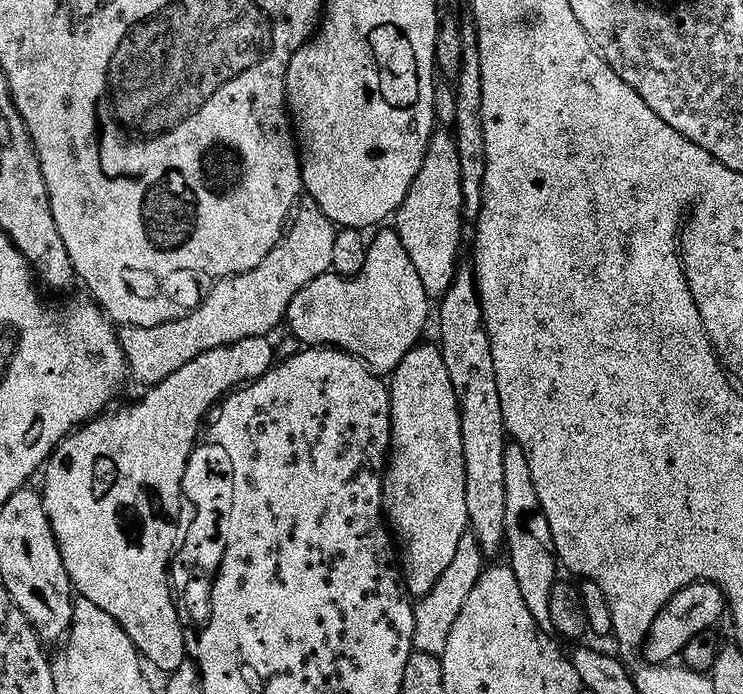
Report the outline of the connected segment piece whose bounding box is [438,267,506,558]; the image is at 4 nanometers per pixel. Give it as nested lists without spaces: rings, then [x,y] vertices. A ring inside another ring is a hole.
[[[461,267],[457,271],[452,285],[439,301],[438,347],[444,353],[444,361],[450,370],[450,382],[454,382],[454,394],[460,400],[462,446],[466,458],[466,510],[470,531],[478,538],[485,557],[492,558],[506,544],[506,429],[502,418],[502,398],[498,394],[498,378],[494,370],[492,343],[480,305],[478,280],[473,269],[468,268]]]

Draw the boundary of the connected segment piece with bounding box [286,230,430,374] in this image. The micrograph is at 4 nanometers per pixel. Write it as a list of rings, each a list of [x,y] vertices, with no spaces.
[[[395,230],[379,232],[375,233],[376,237],[371,237],[366,266],[357,276],[349,278],[329,274],[310,282],[310,286],[302,289],[294,302],[290,302],[286,324],[292,327],[291,335],[301,345],[348,352],[364,361],[373,372],[391,374],[400,365],[402,358],[406,358],[406,354],[410,354],[410,350],[421,343],[423,336],[420,335],[428,324],[430,297],[422,286],[422,278],[418,278],[418,270],[414,270],[414,262],[410,262],[410,254],[406,254],[406,246],[402,246],[400,235]]]

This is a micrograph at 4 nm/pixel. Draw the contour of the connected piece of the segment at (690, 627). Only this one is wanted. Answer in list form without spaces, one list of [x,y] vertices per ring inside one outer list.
[[[697,582],[686,586],[660,611],[654,618],[654,626],[650,626],[648,639],[644,642],[642,655],[648,664],[667,665],[683,653],[690,638],[698,638],[698,634],[715,629],[716,623],[726,616],[724,591],[716,584]]]

